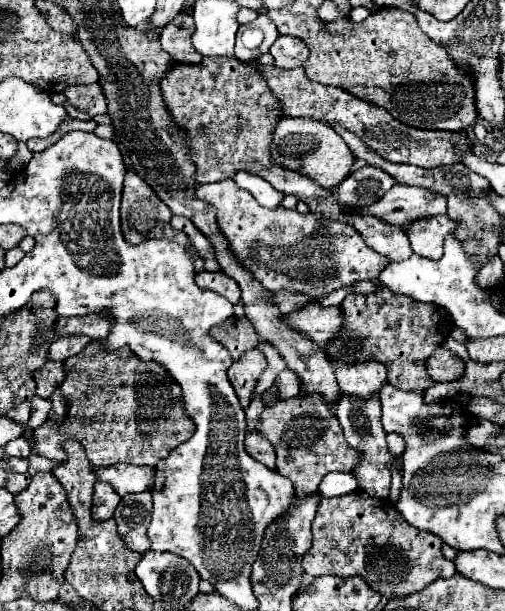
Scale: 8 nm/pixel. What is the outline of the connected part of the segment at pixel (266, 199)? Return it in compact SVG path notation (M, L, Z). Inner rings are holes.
M238 172L234 176L234 182L240 184L240 188L246 188L264 208L280 208L280 202L284 198L282 192L276 192L266 180L260 180L260 176L252 176L246 172Z

